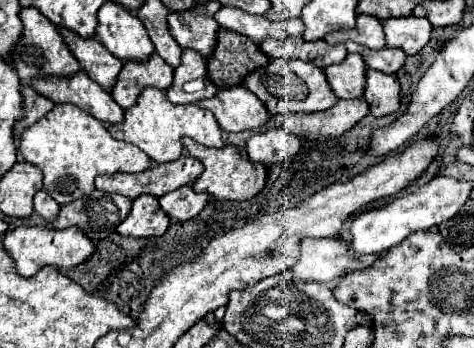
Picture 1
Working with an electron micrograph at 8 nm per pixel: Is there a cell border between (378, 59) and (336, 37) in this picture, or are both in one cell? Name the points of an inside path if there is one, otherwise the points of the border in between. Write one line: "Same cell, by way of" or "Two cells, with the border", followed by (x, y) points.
Two cells, with the border (344, 44), (347, 43), (349, 40), (352, 40), (353, 42), (356, 42), (358, 45), (366, 46), (371, 50), (382, 50), (384, 47), (386, 47)

